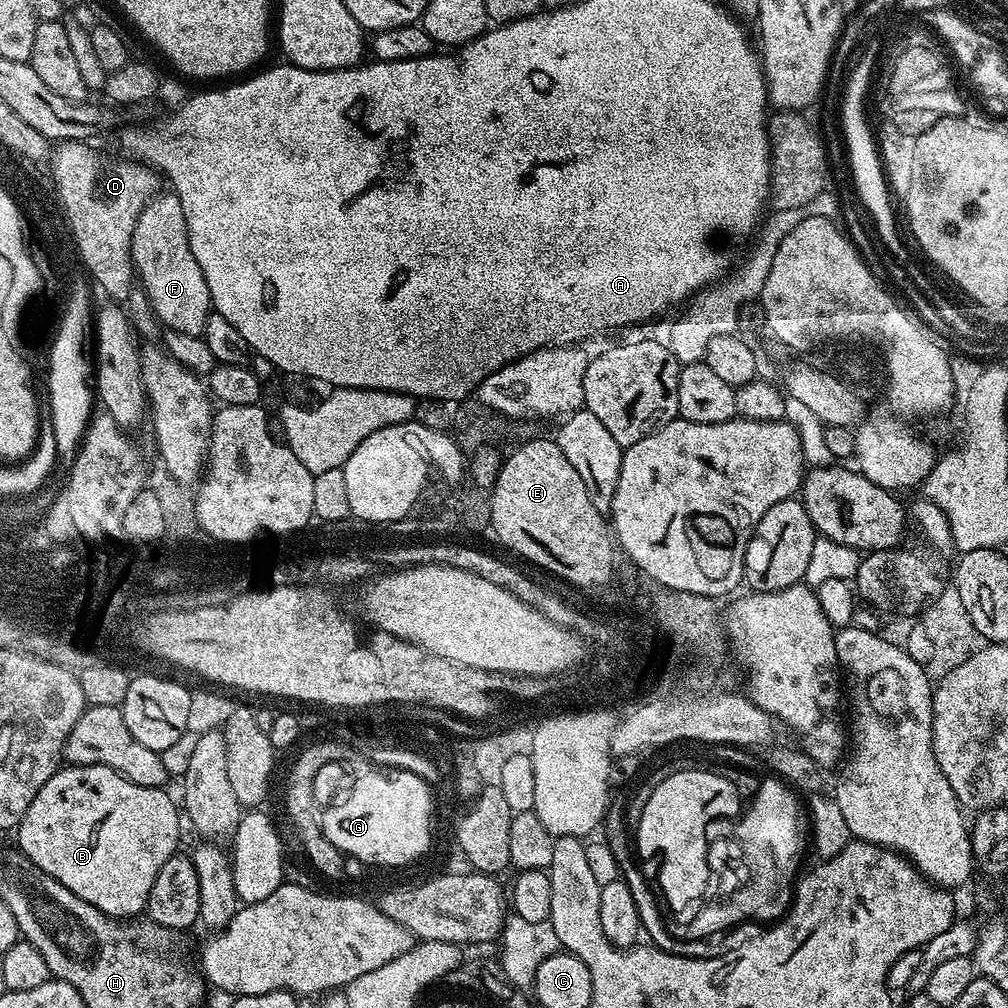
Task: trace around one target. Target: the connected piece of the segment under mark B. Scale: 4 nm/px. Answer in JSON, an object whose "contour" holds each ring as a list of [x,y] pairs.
{"contour":[[[101,764],[61,767],[50,782],[38,790],[34,802],[30,802],[30,810],[26,810],[20,819],[19,851],[29,856],[43,872],[50,874],[50,878],[62,882],[66,890],[78,894],[78,898],[90,902],[90,906],[102,910],[107,916],[139,917],[136,915],[145,911],[150,886],[154,886],[158,870],[162,870],[168,859],[178,852],[176,843],[180,840],[182,816],[177,801],[175,804],[166,793],[164,788],[138,786]]]}

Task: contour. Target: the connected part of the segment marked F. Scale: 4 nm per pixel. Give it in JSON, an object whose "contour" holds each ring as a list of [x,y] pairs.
{"contour":[[[175,194],[160,195],[153,195],[134,226],[132,262],[159,323],[183,334],[199,336],[213,311],[210,290],[206,286],[202,266],[198,266],[198,258],[194,258],[190,250],[182,202]]]}

